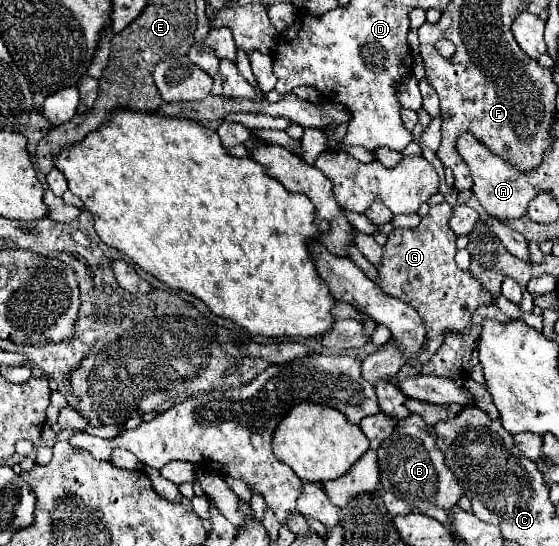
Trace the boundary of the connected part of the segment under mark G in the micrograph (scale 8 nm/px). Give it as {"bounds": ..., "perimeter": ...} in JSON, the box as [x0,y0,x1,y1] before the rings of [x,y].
{"bounds":[363,202,491,384],"perimeter":[[[443,202],[439,206],[431,206],[429,216],[421,220],[421,226],[415,230],[395,228],[389,234],[387,244],[383,246],[383,262],[377,270],[377,286],[399,300],[407,300],[419,316],[423,318],[427,335],[421,350],[411,358],[405,358],[397,346],[397,340],[391,338],[383,344],[375,354],[363,360],[365,378],[375,384],[379,378],[395,378],[395,374],[407,364],[411,368],[425,366],[437,348],[443,342],[445,332],[459,332],[471,322],[471,314],[485,304],[491,304],[491,294],[483,290],[483,286],[465,270],[459,270],[455,264],[455,240],[457,236],[449,228],[449,220],[453,216],[453,206]]]}

